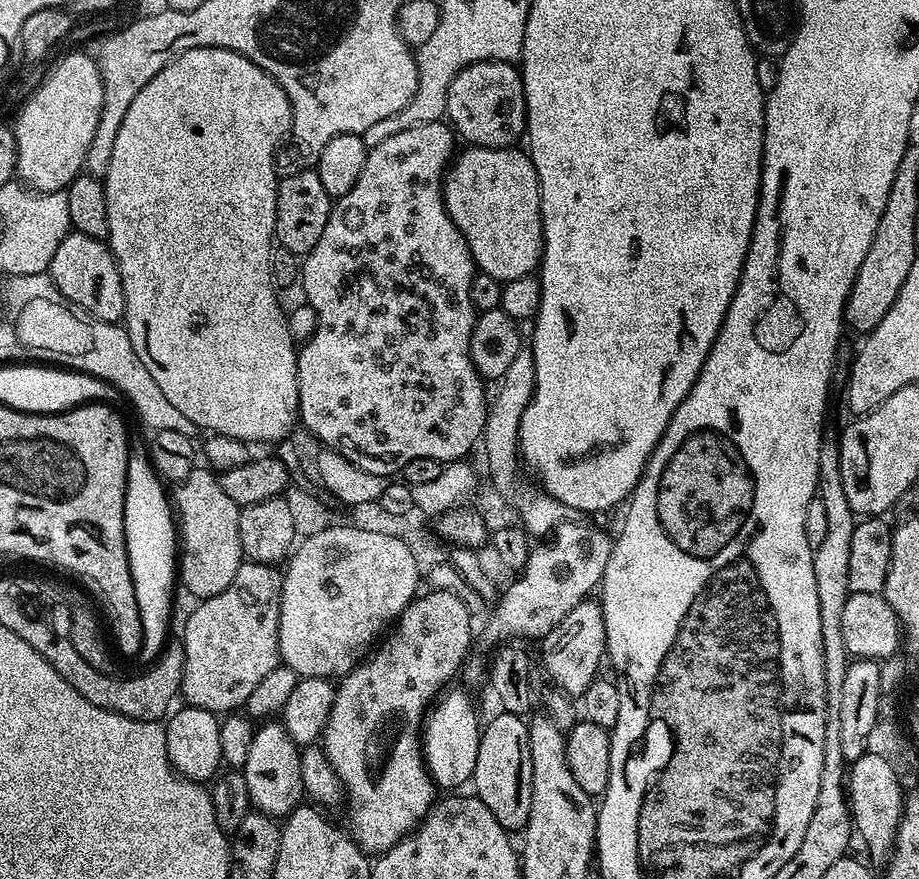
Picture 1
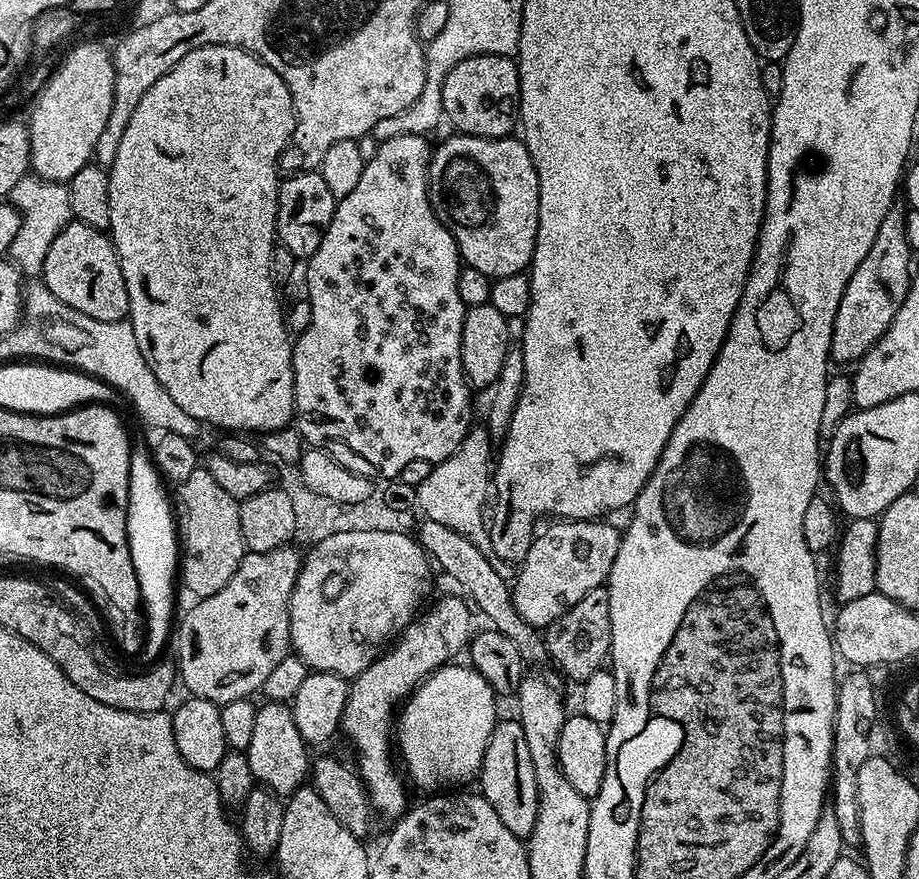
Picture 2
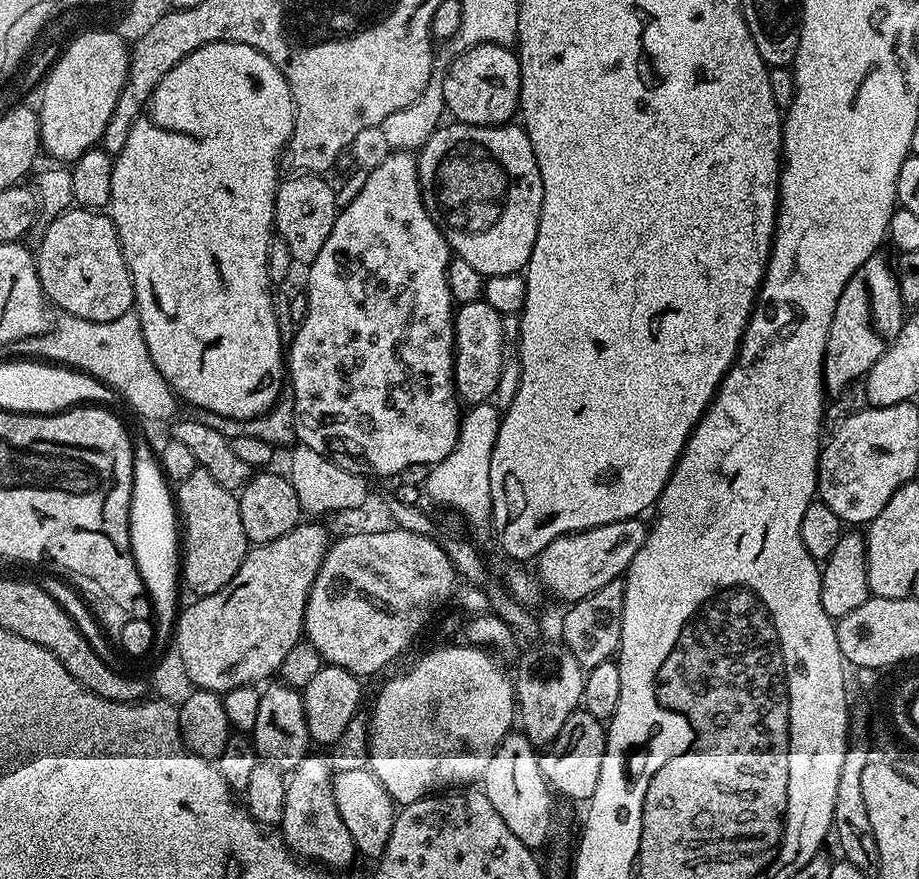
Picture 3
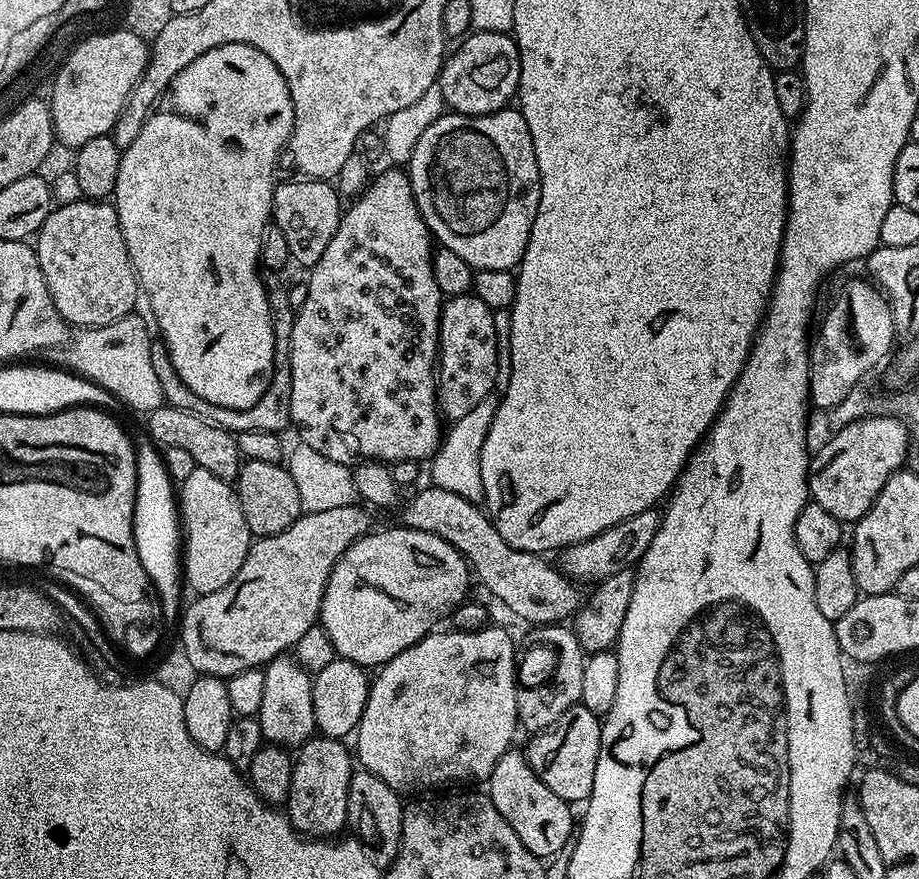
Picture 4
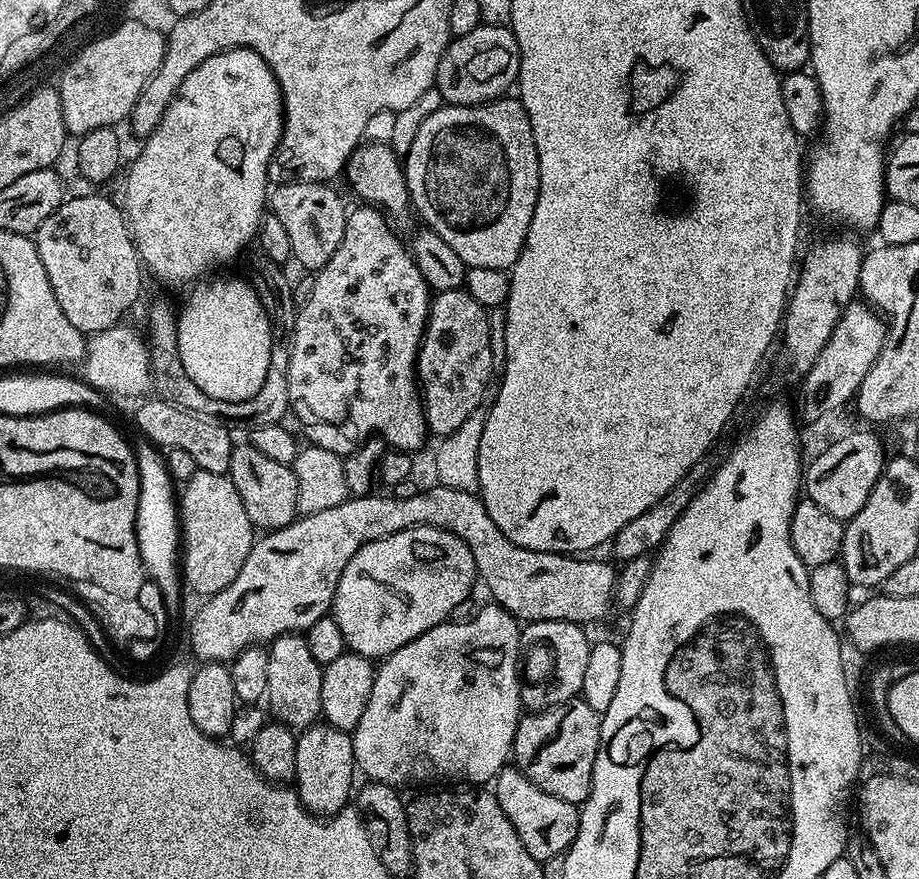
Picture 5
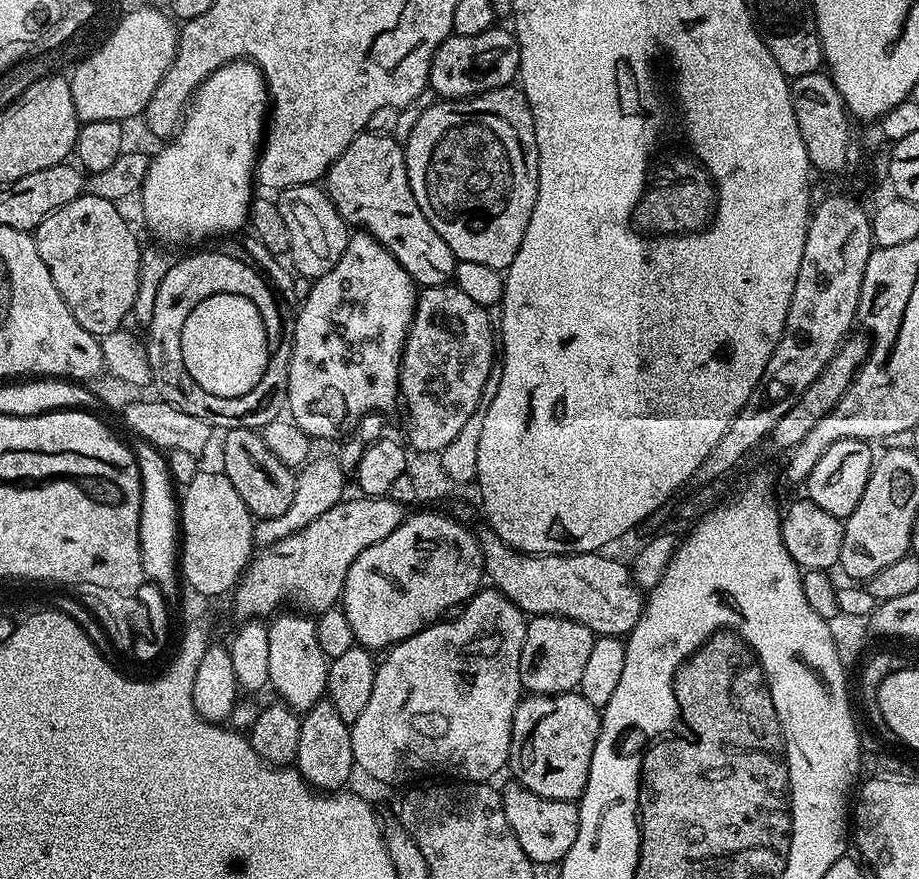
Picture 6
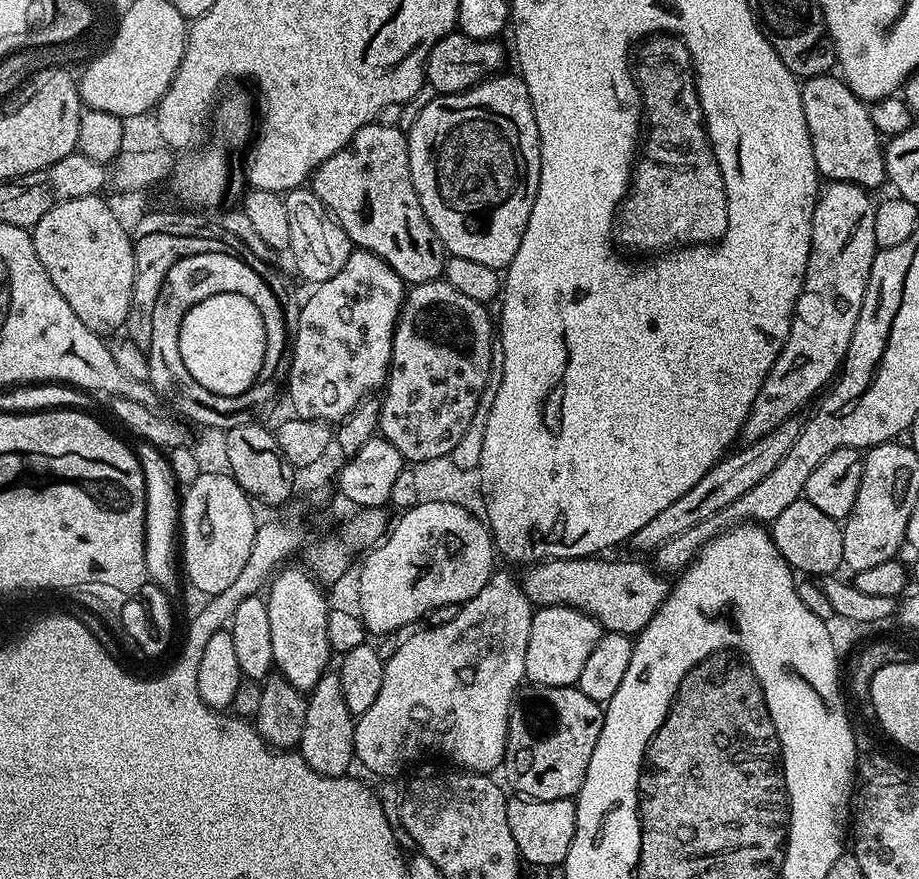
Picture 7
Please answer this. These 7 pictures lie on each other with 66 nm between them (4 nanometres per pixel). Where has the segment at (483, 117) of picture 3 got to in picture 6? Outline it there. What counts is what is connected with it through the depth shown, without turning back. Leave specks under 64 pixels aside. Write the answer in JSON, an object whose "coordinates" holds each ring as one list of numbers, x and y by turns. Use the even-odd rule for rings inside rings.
{"coordinates":[[493,26,482,34,469,36,453,34,440,43,428,71,431,91,437,97,448,102,467,100,469,96,483,96,495,88,509,87,517,79,520,47,515,35,507,27,500,27]]}

